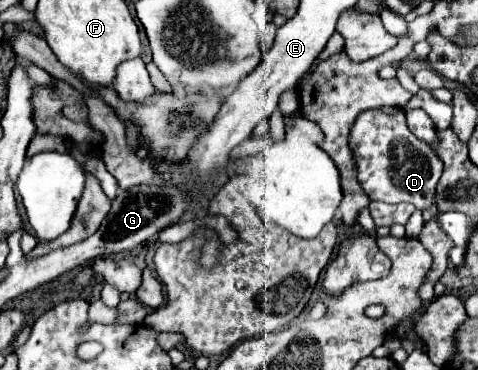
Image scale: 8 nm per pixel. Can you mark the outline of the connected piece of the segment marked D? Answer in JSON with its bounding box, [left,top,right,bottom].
[349,107,443,209]

